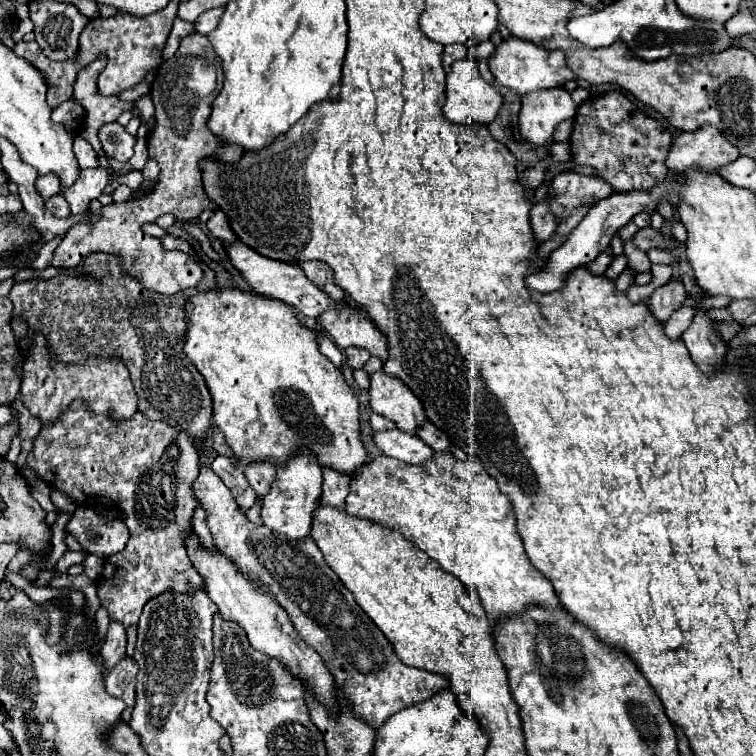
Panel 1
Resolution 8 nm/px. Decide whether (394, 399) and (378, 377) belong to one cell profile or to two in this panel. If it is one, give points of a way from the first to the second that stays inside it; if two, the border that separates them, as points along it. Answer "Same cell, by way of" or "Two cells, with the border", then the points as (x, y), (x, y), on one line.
Same cell, by way of (398, 390), (387, 380)

